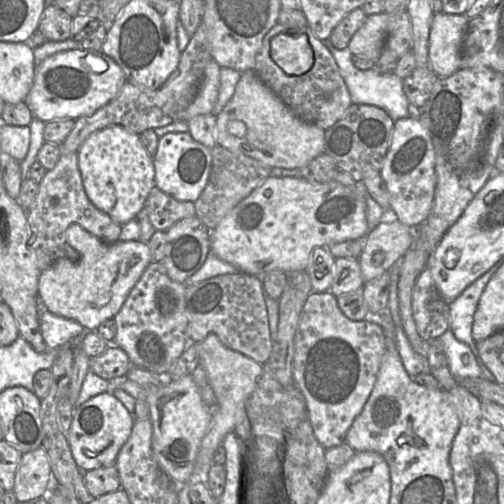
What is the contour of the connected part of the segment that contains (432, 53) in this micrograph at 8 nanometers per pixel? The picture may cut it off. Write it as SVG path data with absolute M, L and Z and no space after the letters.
M464 14L433 15L428 40L430 68L440 78L461 69L463 42L469 19Z

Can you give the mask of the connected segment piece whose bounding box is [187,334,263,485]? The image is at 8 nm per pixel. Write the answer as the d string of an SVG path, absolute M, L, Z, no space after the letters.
M209 334L196 346L199 355L199 365L206 371L216 397L216 408L212 409L211 425L201 442L193 472L187 481L190 483L202 482L207 485L208 473L214 464L214 453L222 444L225 436L229 432L234 431L239 416L246 412L246 402L256 389L258 380L262 375L263 365L227 348L215 334Z

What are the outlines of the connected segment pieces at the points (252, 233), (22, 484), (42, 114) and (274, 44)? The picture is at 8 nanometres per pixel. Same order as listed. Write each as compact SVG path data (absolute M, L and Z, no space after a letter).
M267 177L257 188L255 188L246 198L237 204L226 216L224 216L217 226L209 232L210 252L219 259L235 266L239 272L261 278L270 271L279 270L284 273L290 271L306 271L310 262L312 251L316 247L327 247L333 243L344 242L365 238L370 229L366 219L366 199L364 193L367 191L362 182L356 182L354 187L346 187L343 184L332 180L326 183L309 181L304 177Z
M39 447L22 454L12 490L19 503L35 501L54 490L52 468L46 450Z
M85 49L62 51L45 58L36 66L34 82L25 102L34 117L44 123L61 119L76 120L80 117L92 115L113 100L126 81L121 67L102 51Z
M305 33L278 34L270 41L272 60L290 76L299 76L311 69L314 53Z

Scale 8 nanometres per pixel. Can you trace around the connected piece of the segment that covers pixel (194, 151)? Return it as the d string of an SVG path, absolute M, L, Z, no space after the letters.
M189 132L167 133L159 138L153 163L155 187L176 200L195 202L208 182L211 149L195 141Z

